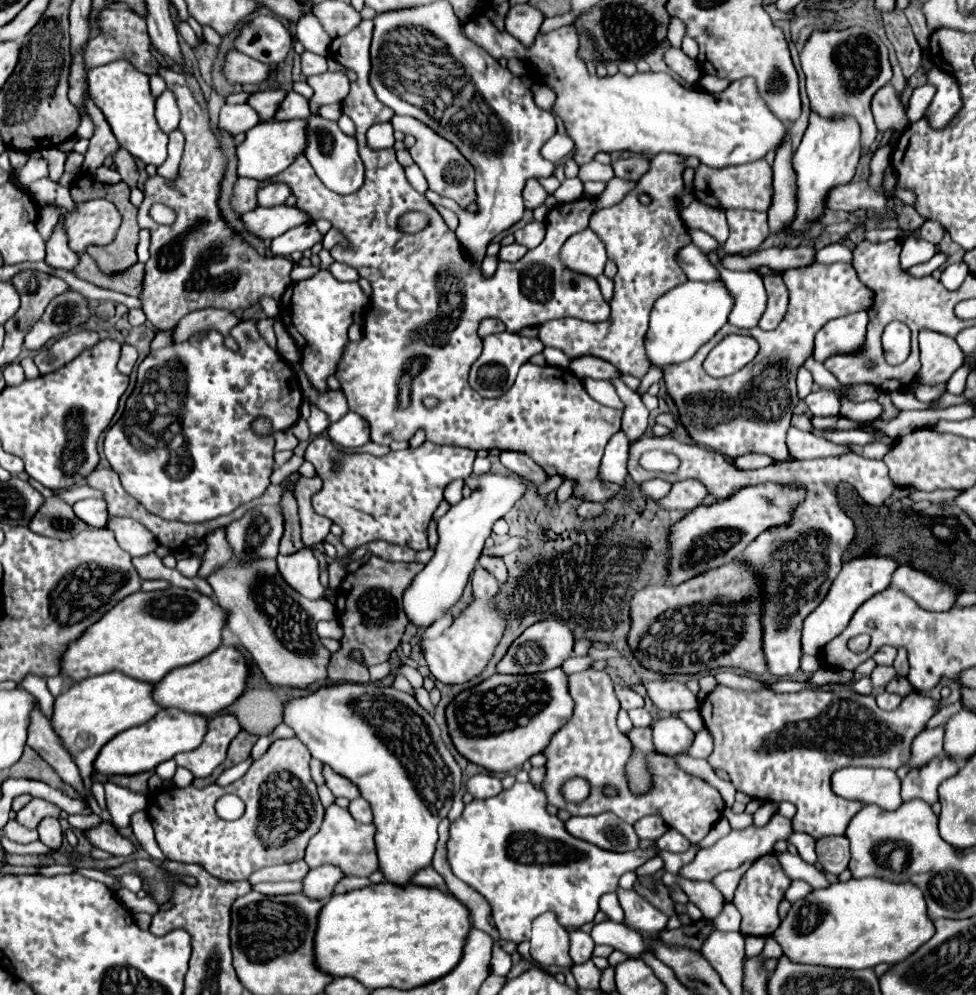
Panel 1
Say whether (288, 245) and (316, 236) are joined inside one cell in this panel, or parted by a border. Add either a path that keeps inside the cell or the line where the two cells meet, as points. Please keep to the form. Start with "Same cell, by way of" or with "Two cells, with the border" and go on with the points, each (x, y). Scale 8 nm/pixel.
Same cell, by way of (302, 241)

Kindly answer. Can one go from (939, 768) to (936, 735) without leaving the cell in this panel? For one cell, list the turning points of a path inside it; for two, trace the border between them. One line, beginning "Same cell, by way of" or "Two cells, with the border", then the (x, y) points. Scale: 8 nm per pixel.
Two cells, with the border (903, 780), (910, 771), (924, 767), (924, 765), (941, 757), (943, 754)

